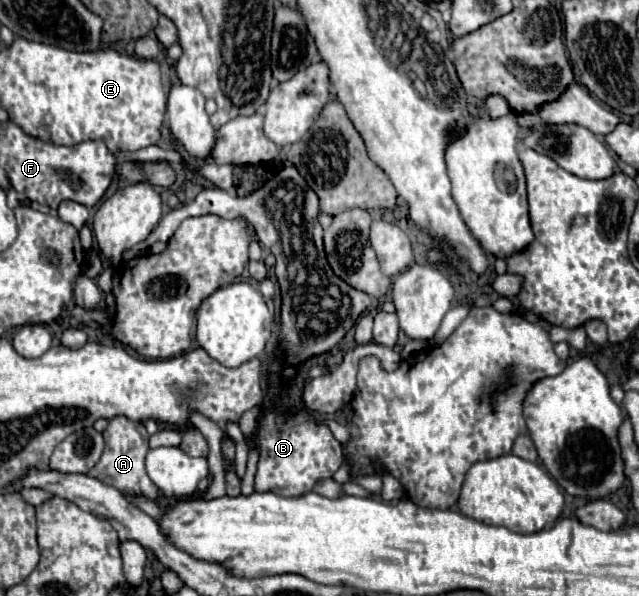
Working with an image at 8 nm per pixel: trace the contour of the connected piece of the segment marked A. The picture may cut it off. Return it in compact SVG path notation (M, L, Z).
M116 416L110 420L108 428L104 430L104 454L98 460L98 464L88 472L94 478L100 478L102 482L108 482L110 486L116 486L122 494L144 494L150 500L156 500L160 496L160 490L156 484L148 478L144 470L144 456L150 450L148 448L148 432L142 422L134 422L126 416Z

